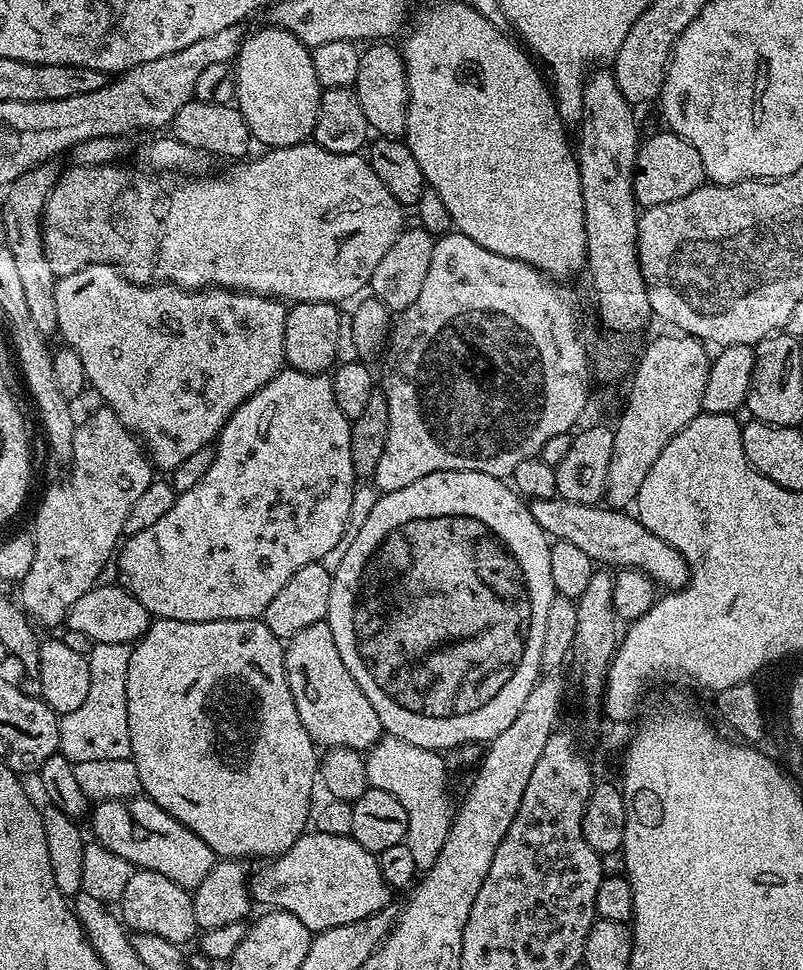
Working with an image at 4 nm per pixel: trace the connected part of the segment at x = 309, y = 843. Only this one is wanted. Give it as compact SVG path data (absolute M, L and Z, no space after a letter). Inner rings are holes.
M310 830L301 835L290 850L265 863L268 865L257 873L254 872L249 877L248 890L257 905L262 904L264 908L292 913L315 934L334 926L365 920L370 914L389 907L392 890L378 868L376 857L375 853L360 846L351 836L330 835Z

